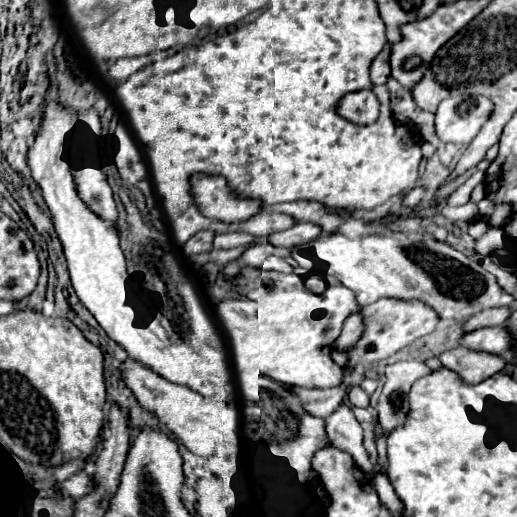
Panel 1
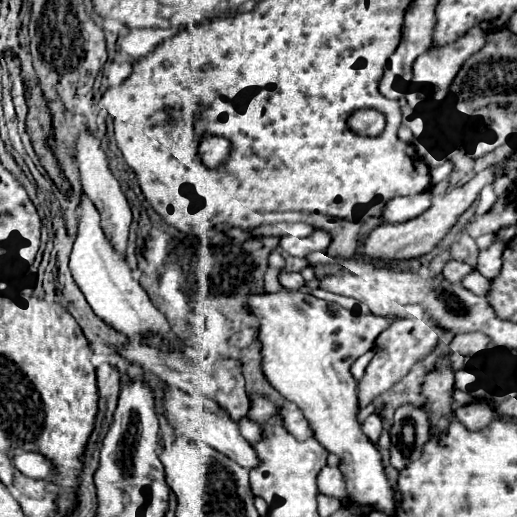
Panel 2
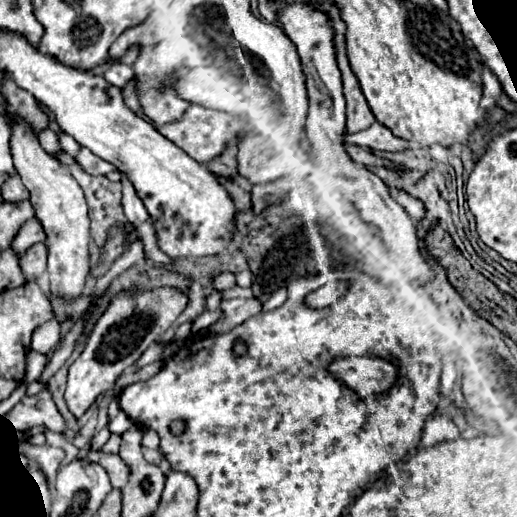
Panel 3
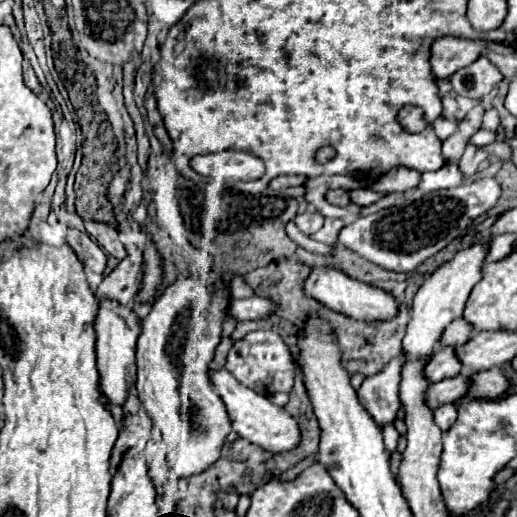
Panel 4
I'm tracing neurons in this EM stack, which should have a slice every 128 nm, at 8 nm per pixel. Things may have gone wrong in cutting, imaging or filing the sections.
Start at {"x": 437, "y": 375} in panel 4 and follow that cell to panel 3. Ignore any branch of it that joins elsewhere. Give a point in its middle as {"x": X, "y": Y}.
{"x": 31, "y": 233}

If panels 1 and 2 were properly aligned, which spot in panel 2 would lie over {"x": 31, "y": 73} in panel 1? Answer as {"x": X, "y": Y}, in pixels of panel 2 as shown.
{"x": 16, "y": 41}

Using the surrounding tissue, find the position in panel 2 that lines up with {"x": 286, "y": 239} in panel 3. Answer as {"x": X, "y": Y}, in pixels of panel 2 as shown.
{"x": 229, "y": 292}

